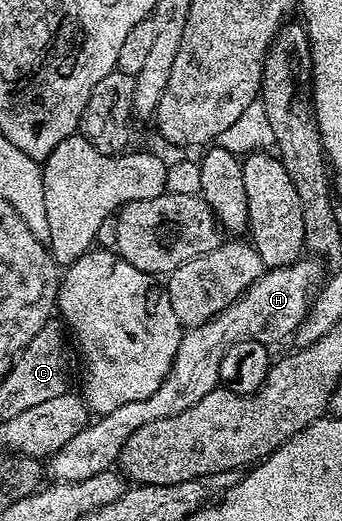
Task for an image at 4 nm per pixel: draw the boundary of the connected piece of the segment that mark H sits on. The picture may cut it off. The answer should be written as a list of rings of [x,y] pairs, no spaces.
[[[304,256],[299,261],[276,270],[268,269],[236,302],[229,304],[229,308],[222,310],[213,320],[190,327],[184,333],[175,364],[161,388],[157,388],[157,392],[153,392],[153,396],[145,400],[121,404],[121,408],[113,408],[113,412],[100,414],[88,421],[86,428],[77,432],[73,440],[50,455],[50,477],[56,482],[76,482],[89,480],[89,476],[97,476],[97,472],[112,469],[118,463],[121,448],[125,448],[125,440],[129,440],[129,436],[133,436],[133,432],[137,432],[141,424],[165,420],[165,416],[177,416],[177,412],[193,408],[193,404],[197,404],[201,396],[220,385],[221,360],[234,342],[252,338],[264,344],[272,344],[271,342],[290,339],[313,305],[313,295],[320,289],[323,270],[325,271],[324,263],[311,256]]]

